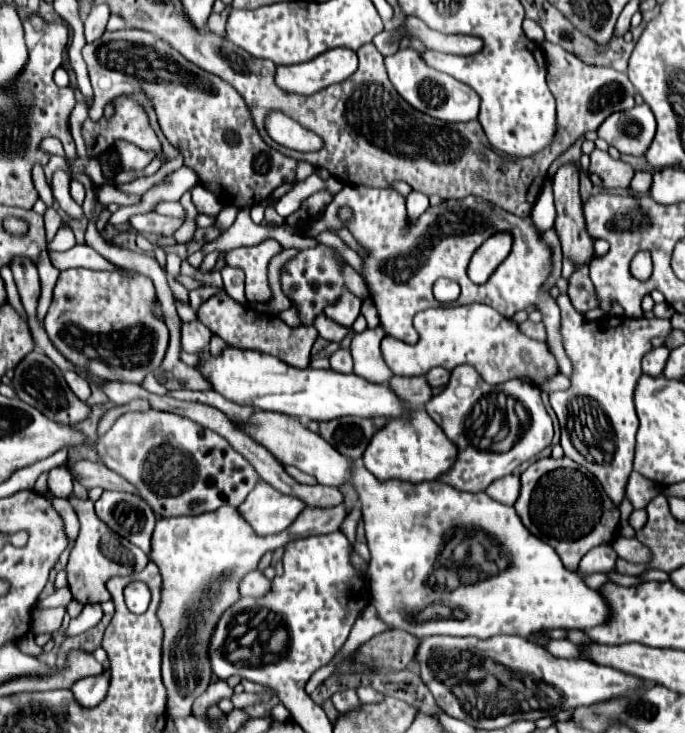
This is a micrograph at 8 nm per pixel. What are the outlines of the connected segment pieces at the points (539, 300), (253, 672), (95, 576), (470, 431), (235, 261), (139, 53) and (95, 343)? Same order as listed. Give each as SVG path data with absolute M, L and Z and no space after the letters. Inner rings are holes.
M343 185L343 189L333 197L333 203L327 207L325 215L317 221L309 219L303 227L303 233L307 237L315 237L321 231L327 229L341 229L347 227L351 235L369 249L369 257L365 261L365 279L373 289L373 299L379 311L381 325L385 327L387 335L397 337L405 343L417 343L419 335L413 327L413 315L417 311L439 307L441 303L433 297L433 283L439 277L447 277L451 281L457 281L461 287L461 295L457 299L457 305L469 305L469 303L485 303L493 309L497 309L503 317L511 317L521 309L527 309L529 305L537 305L543 313L543 323L549 333L547 345L557 355L557 363L563 375L573 373L573 363L567 357L563 345L559 345L559 307L551 299L549 293L543 291L543 283L551 275L553 261L551 261L551 249L543 241L541 233L533 225L531 215L529 217L517 217L497 205L491 205L485 199L479 199L475 195L463 197L463 199L445 199L439 205L431 205L415 223L407 223L405 213L405 197L397 193L395 189L373 189L363 185ZM341 207L351 209L351 219L341 221L337 217ZM495 233L509 233L513 237L511 253L505 257L505 261L495 269L495 273L489 277L487 283L475 285L467 277L467 265L471 255L481 247L485 239L489 239Z
M335 531L329 535L291 541L283 555L283 575L275 577L271 583L271 591L265 597L241 597L239 603L235 603L235 607L223 615L215 635L211 637L211 665L219 679L239 675L263 687L275 689L287 709L303 711L305 683L321 665L327 665L335 657L335 653L347 641L355 619L363 611L363 581L351 567L351 543L341 531Z
M75 495L69 497L71 505L75 507L81 523L79 537L75 541L75 547L71 549L71 557L67 563L67 585L73 595L73 599L81 605L91 605L91 603L103 603L109 601L109 591L107 591L107 581L115 575L133 575L135 571L143 571L147 565L147 555L129 543L127 539L115 535L99 517L95 515L93 501L89 499L77 499Z
M469 365L457 367L447 387L429 399L425 409L449 441L457 445L457 461L439 481L459 491L485 491L495 479L513 473L515 467L533 459L553 439L551 417L543 407L539 389L519 379L491 387Z
M265 239L253 247L239 247L227 253L227 263L241 267L247 275L245 279L245 297L249 303L267 301L269 287L267 287L267 263L269 259L279 253L281 245L275 239Z
M123 29L115 33L105 31L99 41L83 47L83 59L87 63L95 93L95 103L89 109L89 119L98 121L102 118L105 105L117 95L143 93L153 103L167 141L183 155L183 163L199 175L199 183L207 191L211 191L223 207L255 207L265 201L281 183L295 179L295 159L271 149L259 137L257 129L253 129L253 119L243 97L227 81L203 71L201 67L195 67L159 37L139 29Z
M67 269L61 271L53 289L53 301L45 317L45 331L55 349L79 369L87 369L109 381L141 383L145 375L153 373L167 351L169 329L165 323L151 315L151 303L155 303L153 281L145 275L123 277L121 273L91 271L91 269Z

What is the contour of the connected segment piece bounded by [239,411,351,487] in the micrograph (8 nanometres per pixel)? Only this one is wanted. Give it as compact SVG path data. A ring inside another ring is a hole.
M255 411L249 417L249 421L239 423L239 427L245 435L249 435L253 441L257 441L267 451L271 451L273 457L281 465L285 465L285 467L293 465L293 467L301 469L303 473L309 473L321 485L339 487L349 475L351 459L339 455L321 435L309 431L307 425L303 425L297 417L289 417L289 415L283 415L283 413L271 413L271 411Z

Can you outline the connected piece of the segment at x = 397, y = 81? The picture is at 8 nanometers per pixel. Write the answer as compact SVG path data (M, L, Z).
M399 49L395 55L387 55L385 57L385 69L389 75L389 81L393 83L393 87L397 89L397 93L415 109L419 109L421 113L427 113L435 119L447 121L447 123L467 123L477 119L479 113L479 95L463 85L461 81L453 79L447 73L439 73L431 67L427 67L423 63L423 59L419 59L419 53L413 49Z

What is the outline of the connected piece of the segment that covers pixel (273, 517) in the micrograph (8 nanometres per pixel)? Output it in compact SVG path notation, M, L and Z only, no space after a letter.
M259 481L243 505L239 505L239 513L243 519L247 519L257 535L271 535L287 529L303 509L305 503L275 491L265 481Z

